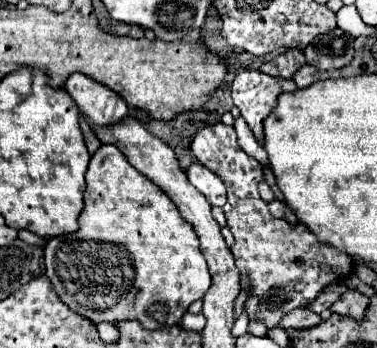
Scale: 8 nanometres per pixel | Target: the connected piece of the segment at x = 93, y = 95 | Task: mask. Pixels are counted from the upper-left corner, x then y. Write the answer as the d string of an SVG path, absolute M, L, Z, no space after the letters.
M72 73L66 79L64 87L70 93L70 97L76 101L80 115L94 125L116 125L128 115L128 105L118 95L116 95L116 109L112 115L108 115L106 107L110 97L114 97L114 91L106 89L106 85L94 81L84 73Z

